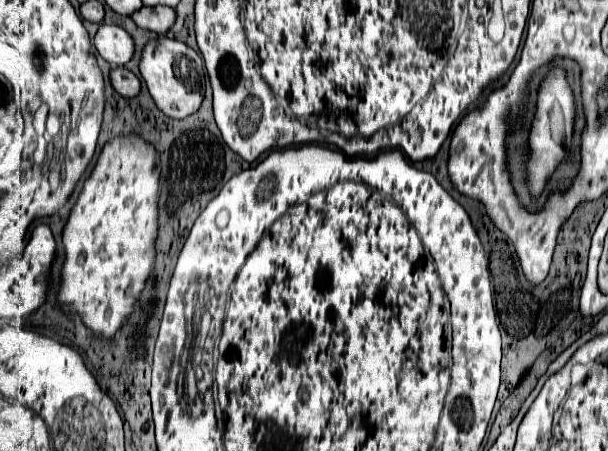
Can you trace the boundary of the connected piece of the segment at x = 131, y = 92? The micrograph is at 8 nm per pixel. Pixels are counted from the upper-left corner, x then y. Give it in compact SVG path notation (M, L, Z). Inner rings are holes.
M113 67L109 77L111 77L113 89L123 97L135 97L139 93L139 89L141 89L139 79L125 67Z

